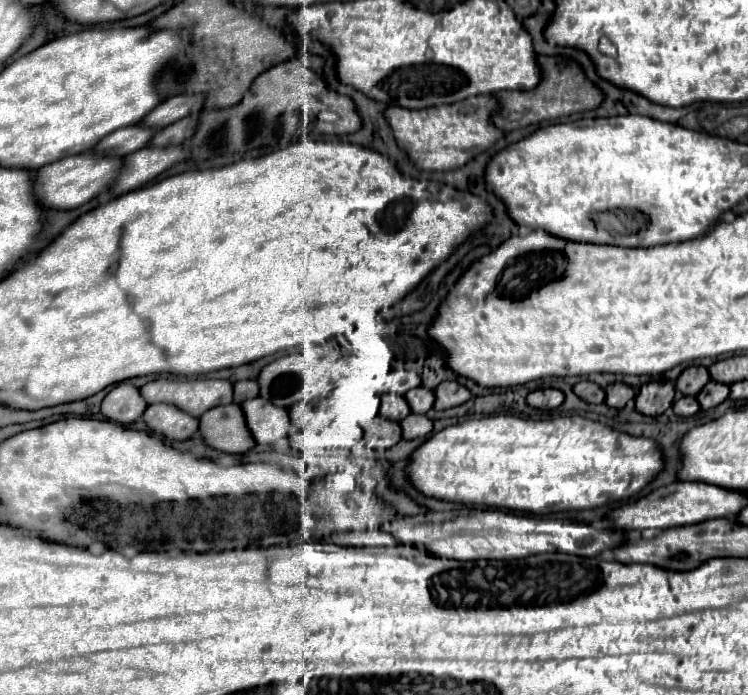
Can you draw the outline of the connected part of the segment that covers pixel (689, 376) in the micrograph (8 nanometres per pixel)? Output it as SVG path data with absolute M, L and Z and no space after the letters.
M688 367L682 371L682 375L676 381L676 389L682 395L698 395L698 391L710 381L710 373L706 367Z

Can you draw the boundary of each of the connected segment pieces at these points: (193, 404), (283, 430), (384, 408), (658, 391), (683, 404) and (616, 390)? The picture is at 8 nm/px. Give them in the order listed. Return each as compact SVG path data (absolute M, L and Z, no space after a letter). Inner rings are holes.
M158 377L140 389L148 405L172 403L182 411L200 417L204 411L232 401L232 383L224 379L174 379Z
M254 397L242 403L246 421L250 423L252 437L256 439L258 445L274 445L278 439L288 437L292 423L290 415L282 407L274 407L274 403Z
M382 395L382 403L380 403L380 415L384 419L390 421L402 421L406 415L410 415L410 407L406 403L406 399L402 395Z
M656 379L640 387L636 397L636 411L642 415L662 415L672 407L676 389L668 379Z
M683 396L682 399L678 399L678 401L674 403L672 409L674 409L674 413L678 413L678 415L690 417L690 415L694 415L694 413L700 411L700 405L698 405L695 396Z
M616 381L606 387L606 403L610 407L624 407L630 399L634 399L634 389L622 381Z

